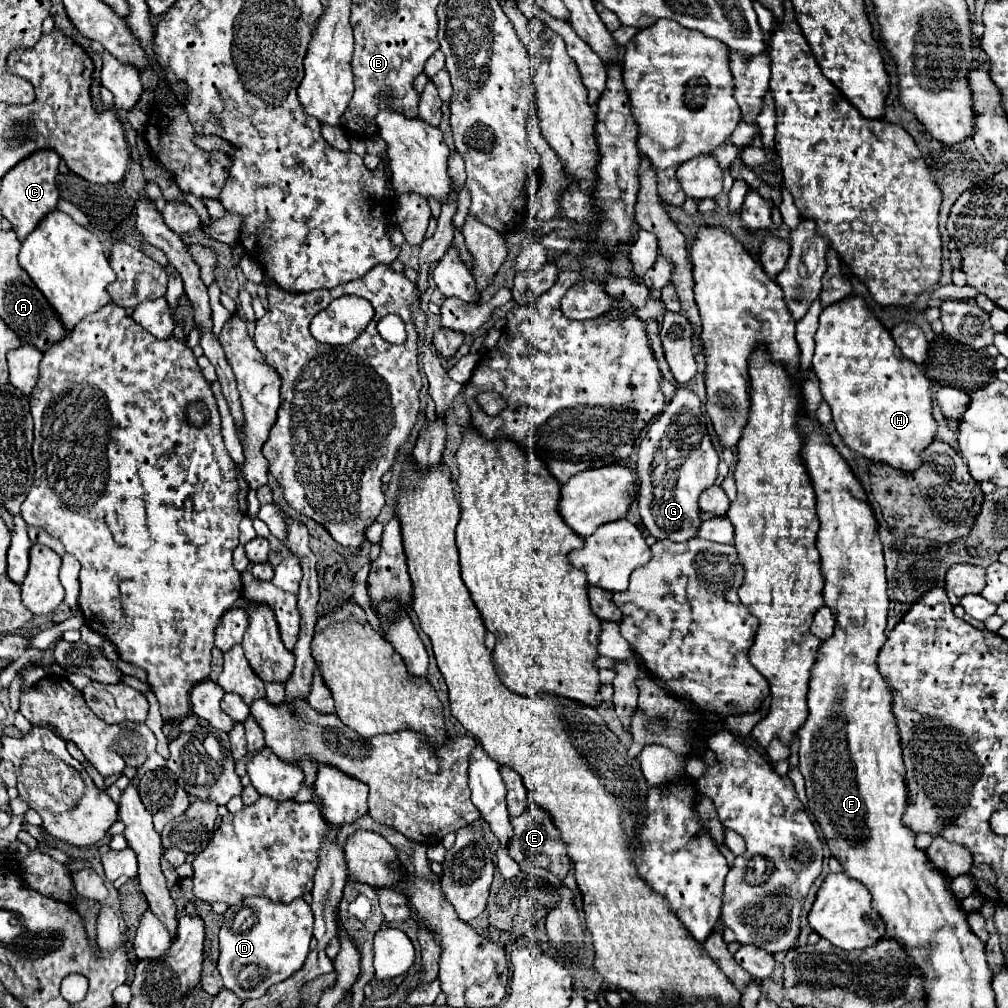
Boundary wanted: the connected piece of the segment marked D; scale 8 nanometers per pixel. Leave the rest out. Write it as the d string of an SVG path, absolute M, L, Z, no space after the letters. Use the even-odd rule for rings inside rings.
M246 898L240 904L230 906L224 912L224 922L220 928L220 958L218 958L218 972L224 980L224 988L234 992L238 998L248 1000L248 998L260 998L270 986L284 982L290 978L294 972L298 972L304 966L304 960L310 952L310 940L312 940L312 928L314 928L314 916L310 906L302 900L296 898L290 904L276 904L270 898ZM238 910L248 910L248 916L242 918L238 926Z

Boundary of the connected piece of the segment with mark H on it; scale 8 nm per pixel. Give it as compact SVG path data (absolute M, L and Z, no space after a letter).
M844 298L838 304L822 310L812 364L820 380L822 398L830 404L836 430L850 450L862 454L872 462L888 464L904 472L914 472L916 468L920 468L920 456L924 448L932 444L938 430L936 420L932 418L930 380L924 376L918 364L902 356L902 352L892 342L890 332L872 316L862 298Z

